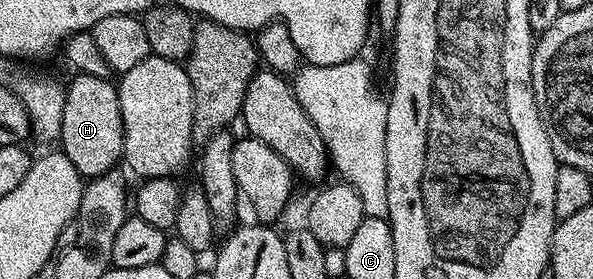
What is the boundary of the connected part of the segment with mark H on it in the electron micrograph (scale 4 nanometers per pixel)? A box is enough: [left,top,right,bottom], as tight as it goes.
[60,74,124,178]

